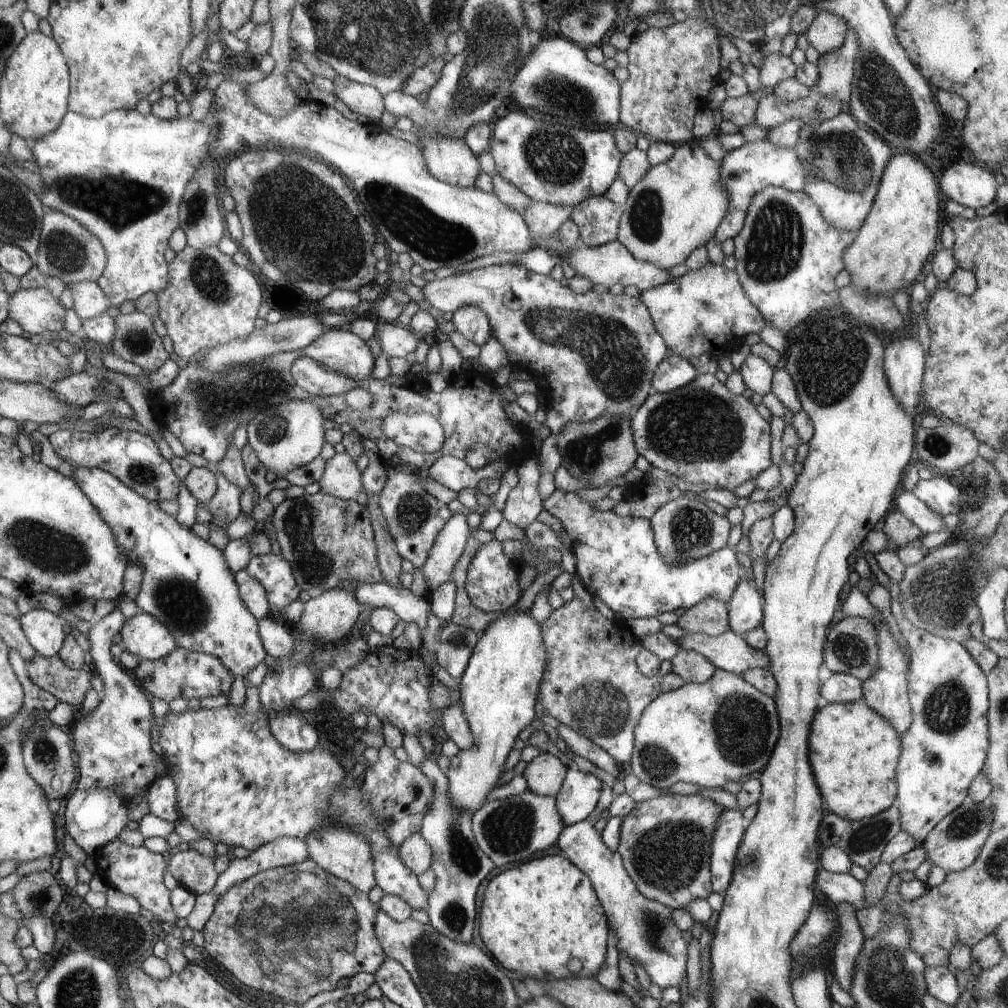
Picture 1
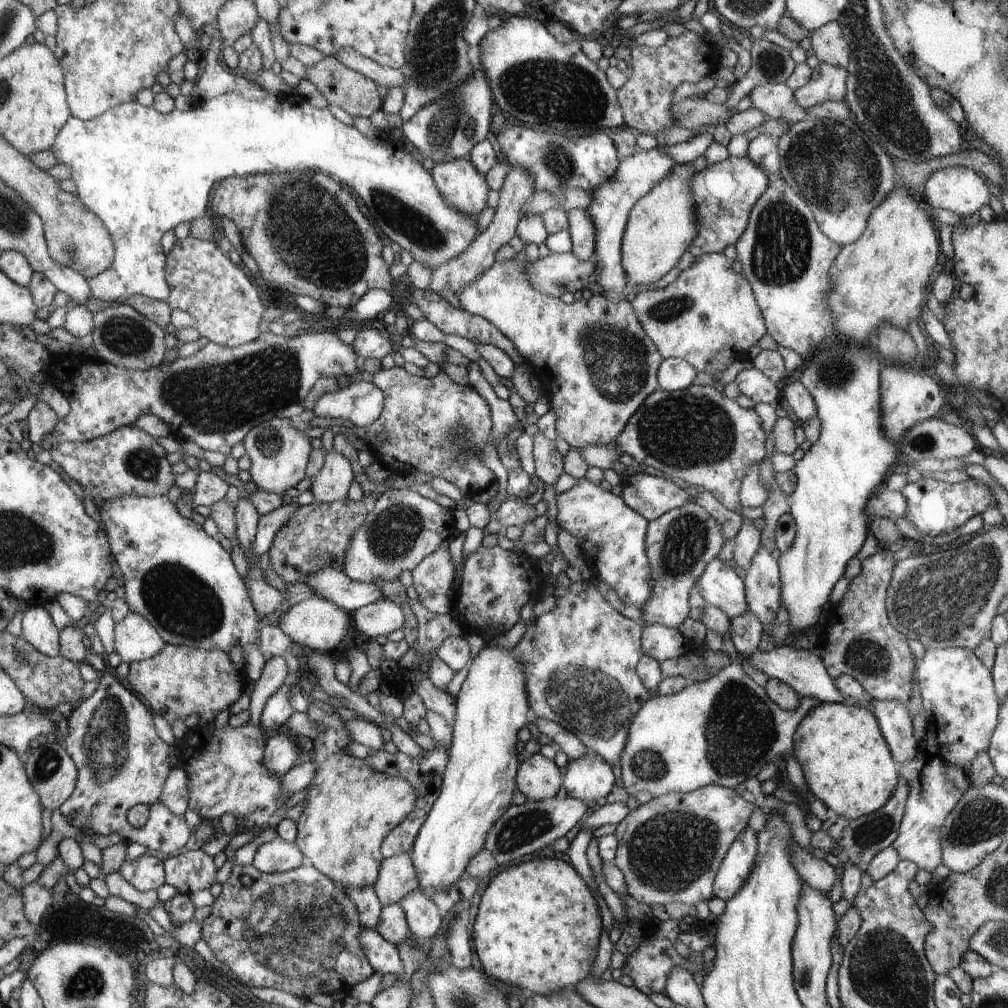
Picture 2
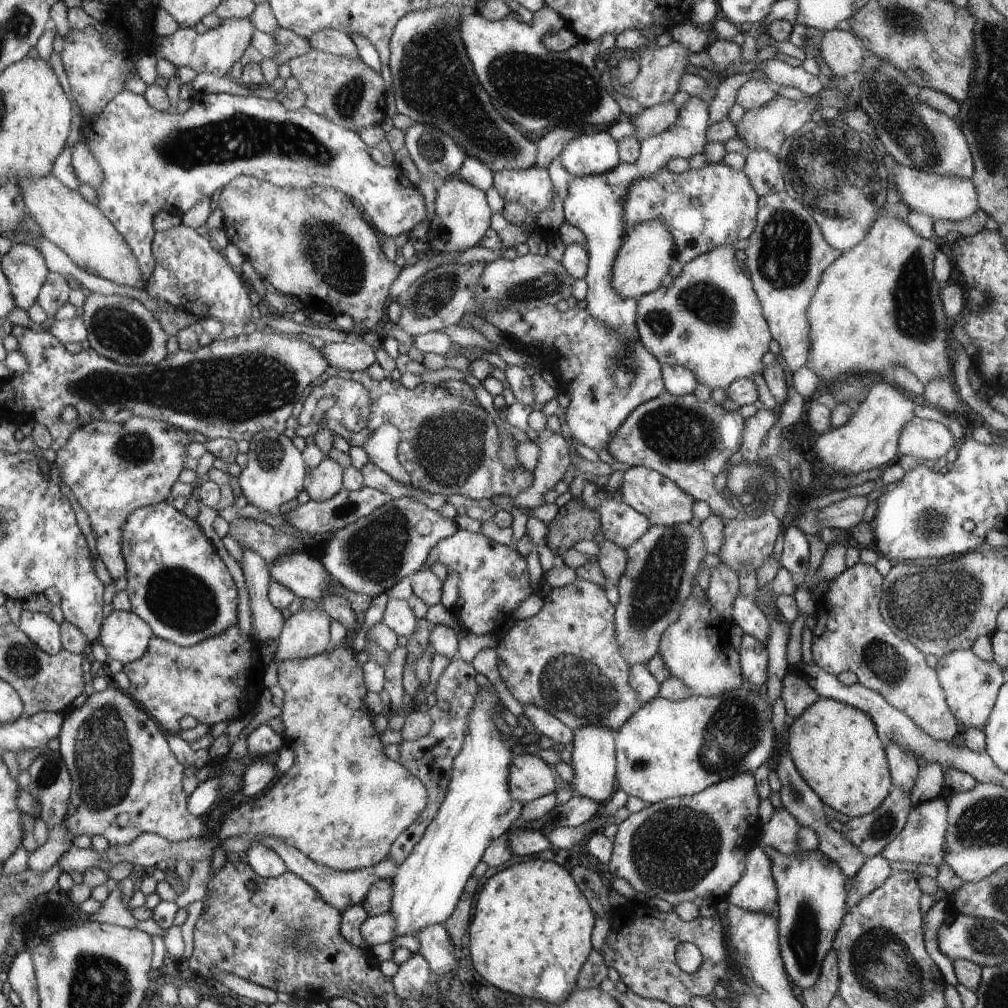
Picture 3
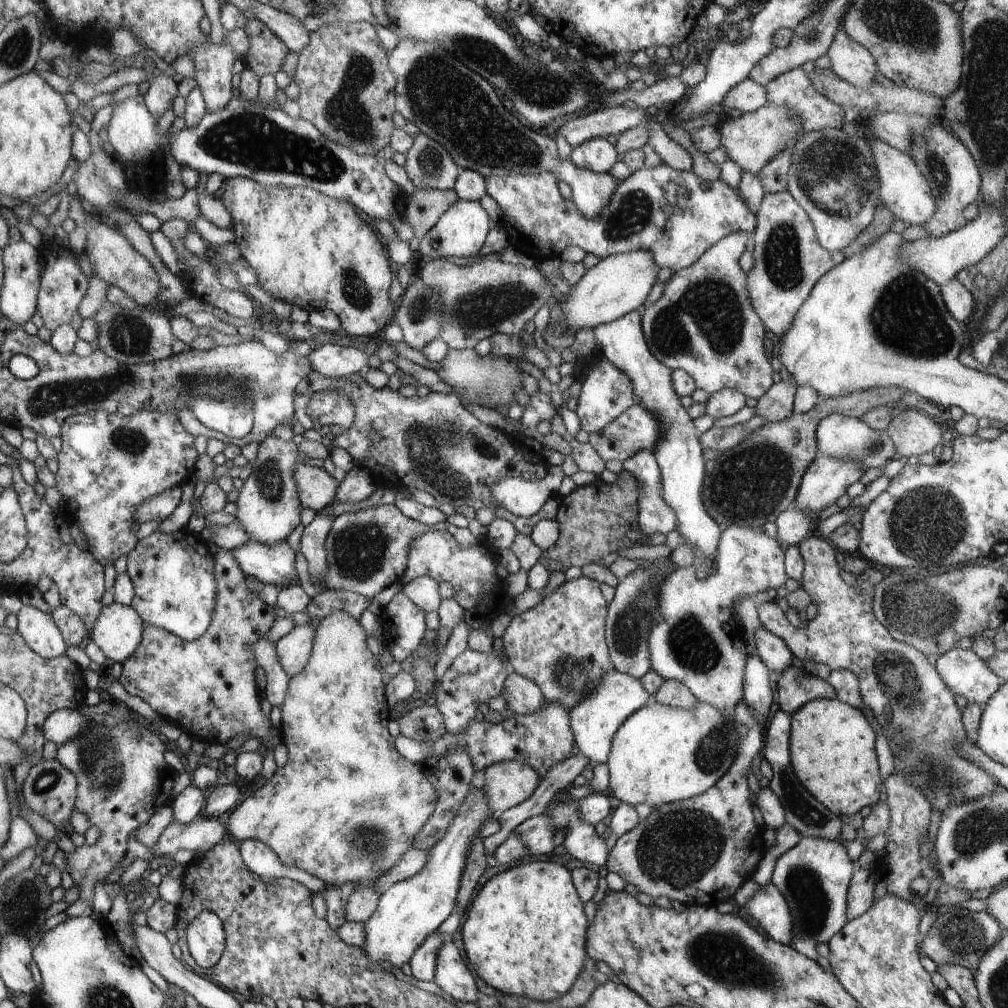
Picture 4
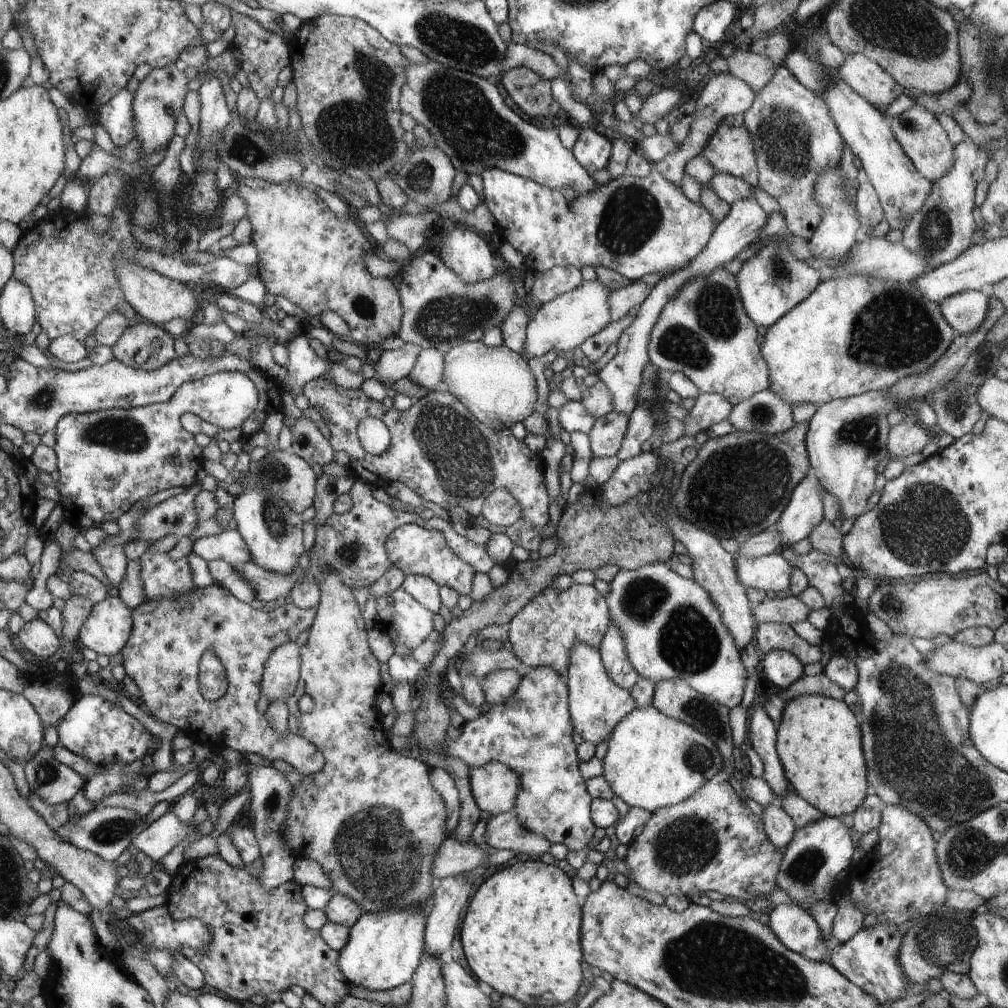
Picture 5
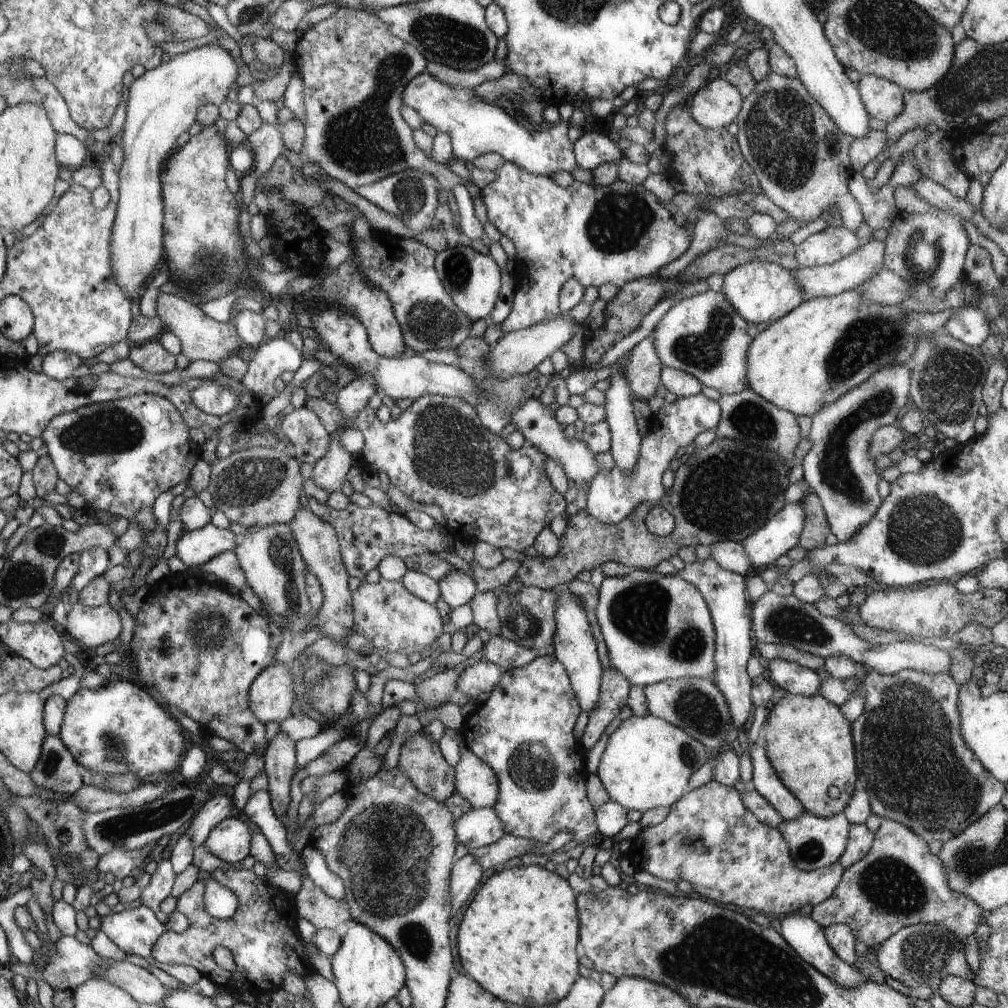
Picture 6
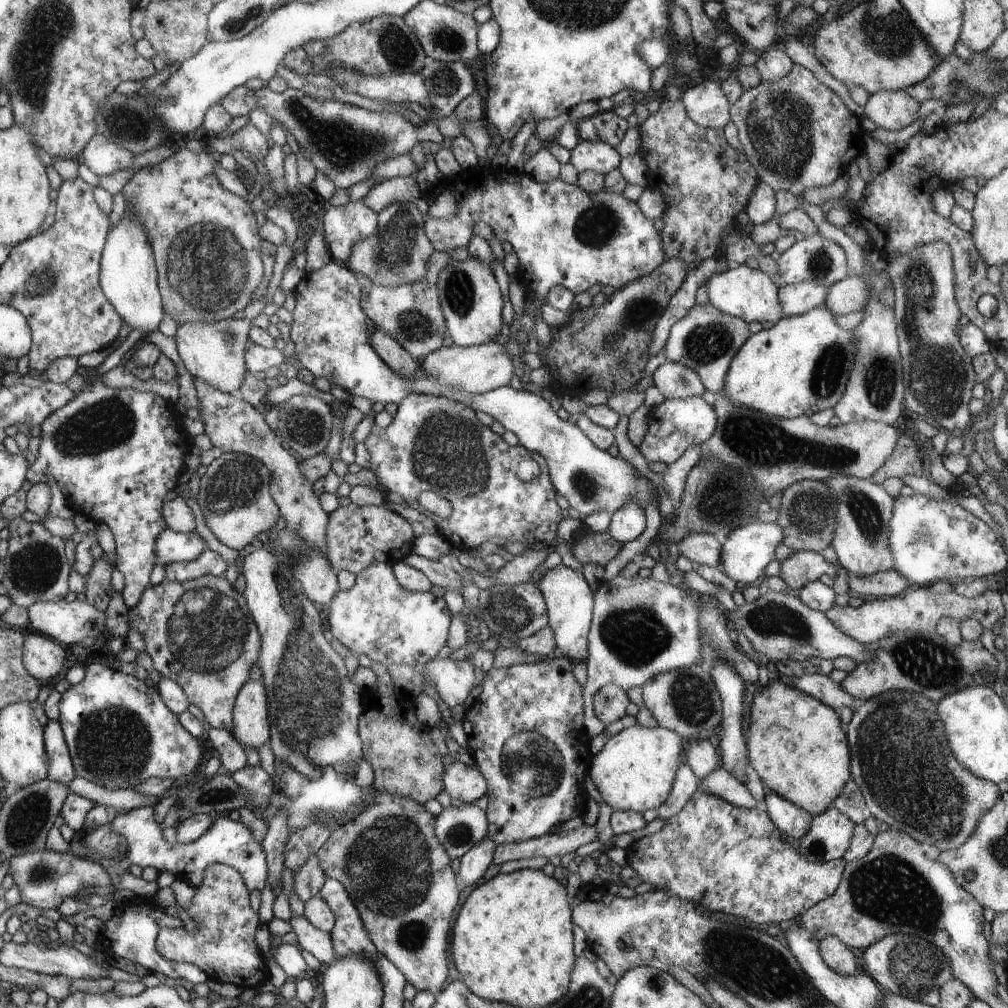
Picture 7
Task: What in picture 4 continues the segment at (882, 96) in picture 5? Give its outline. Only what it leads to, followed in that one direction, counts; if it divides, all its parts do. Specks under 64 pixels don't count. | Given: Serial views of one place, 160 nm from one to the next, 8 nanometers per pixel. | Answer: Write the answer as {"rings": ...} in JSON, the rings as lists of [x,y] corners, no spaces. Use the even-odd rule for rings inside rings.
{"rings":[[[840,27],[835,34],[834,40],[828,49],[827,55],[831,60],[831,69],[846,82],[861,89],[870,88],[872,85],[876,85],[874,82],[874,76],[878,72],[876,61],[870,51],[863,47],[861,44],[854,42]]]}

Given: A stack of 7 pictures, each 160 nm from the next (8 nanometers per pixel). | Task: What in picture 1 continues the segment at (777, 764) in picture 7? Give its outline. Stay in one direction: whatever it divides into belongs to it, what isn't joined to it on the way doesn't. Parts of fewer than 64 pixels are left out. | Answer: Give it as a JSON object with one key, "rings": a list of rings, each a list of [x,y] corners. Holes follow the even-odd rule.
{"rings":[[[822,703],[810,725],[810,761],[824,810],[859,821],[890,808],[897,798],[896,769],[901,736],[864,703]]]}

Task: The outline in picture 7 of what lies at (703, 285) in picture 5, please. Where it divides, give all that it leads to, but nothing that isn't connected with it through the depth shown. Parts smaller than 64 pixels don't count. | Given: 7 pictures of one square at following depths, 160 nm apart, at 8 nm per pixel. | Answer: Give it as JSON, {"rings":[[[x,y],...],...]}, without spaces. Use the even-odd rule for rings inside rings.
{"rings":[[[714,305],[693,306],[686,317],[674,323],[666,341],[666,361],[679,362],[698,373],[704,386],[717,394],[724,388],[730,363],[737,350],[750,338],[748,323],[719,311]]]}

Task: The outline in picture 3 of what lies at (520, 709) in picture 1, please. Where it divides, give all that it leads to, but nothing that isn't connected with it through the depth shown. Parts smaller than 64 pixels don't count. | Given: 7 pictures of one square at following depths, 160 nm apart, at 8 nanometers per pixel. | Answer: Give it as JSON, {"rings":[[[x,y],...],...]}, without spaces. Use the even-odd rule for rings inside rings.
{"rings":[[[482,688],[476,698],[475,707],[468,716],[469,732],[453,762],[446,798],[391,880],[389,913],[397,919],[397,936],[416,935],[427,926],[449,920],[485,848],[514,826],[523,807],[509,790],[509,770],[513,762],[510,748],[500,740],[492,722],[498,700],[492,692]]]}

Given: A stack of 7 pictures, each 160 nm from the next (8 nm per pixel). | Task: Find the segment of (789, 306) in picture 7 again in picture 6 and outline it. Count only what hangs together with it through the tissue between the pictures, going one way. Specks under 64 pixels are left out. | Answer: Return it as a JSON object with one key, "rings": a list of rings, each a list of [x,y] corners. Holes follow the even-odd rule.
{"rings":[[[871,239],[862,243],[858,250],[846,255],[839,261],[833,262],[831,265],[792,269],[791,274],[797,279],[799,287],[803,288],[804,301],[809,301],[811,298],[816,297],[831,297],[844,291],[855,289],[858,285],[877,275],[878,271],[884,270],[884,253],[885,241]]]}

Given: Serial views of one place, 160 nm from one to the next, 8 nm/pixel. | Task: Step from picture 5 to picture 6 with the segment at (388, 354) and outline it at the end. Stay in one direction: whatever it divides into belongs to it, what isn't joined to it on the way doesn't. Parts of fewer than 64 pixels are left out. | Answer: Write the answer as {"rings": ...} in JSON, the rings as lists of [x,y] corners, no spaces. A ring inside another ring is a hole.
{"rings":[[[355,377],[337,392],[334,404],[340,407],[341,414],[345,415],[346,421],[353,421],[375,392],[375,383],[371,377]]]}

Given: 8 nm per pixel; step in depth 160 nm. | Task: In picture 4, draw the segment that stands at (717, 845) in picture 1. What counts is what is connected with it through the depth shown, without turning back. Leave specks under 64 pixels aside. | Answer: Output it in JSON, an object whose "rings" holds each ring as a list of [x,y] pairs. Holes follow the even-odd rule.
{"rings":[[[772,883],[760,886],[748,903],[748,920],[756,922],[766,936],[791,947],[794,936],[793,918],[784,895]]]}

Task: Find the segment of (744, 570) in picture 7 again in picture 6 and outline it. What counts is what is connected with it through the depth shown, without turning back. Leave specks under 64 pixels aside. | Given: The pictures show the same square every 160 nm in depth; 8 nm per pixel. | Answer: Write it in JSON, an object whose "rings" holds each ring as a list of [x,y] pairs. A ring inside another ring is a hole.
{"rings":[[[801,502],[786,504],[760,530],[747,536],[740,544],[752,570],[772,566],[779,556],[797,546],[804,521],[805,507]]]}

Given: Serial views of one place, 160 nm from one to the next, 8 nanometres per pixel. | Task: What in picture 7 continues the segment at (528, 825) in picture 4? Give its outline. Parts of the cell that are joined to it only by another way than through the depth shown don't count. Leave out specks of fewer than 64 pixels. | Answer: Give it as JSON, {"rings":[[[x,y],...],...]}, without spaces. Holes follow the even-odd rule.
{"rings":[[[474,803],[444,807],[438,816],[434,816],[434,824],[432,826],[438,842],[444,847],[450,858],[460,858],[476,843],[481,843],[484,837],[488,837],[485,810],[480,809]]]}

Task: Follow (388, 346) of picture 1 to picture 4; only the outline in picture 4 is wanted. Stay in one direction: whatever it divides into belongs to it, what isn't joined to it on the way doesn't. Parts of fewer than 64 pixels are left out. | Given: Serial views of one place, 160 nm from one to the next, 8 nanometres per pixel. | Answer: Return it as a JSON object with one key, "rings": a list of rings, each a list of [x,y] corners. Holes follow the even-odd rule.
{"rings":[[[328,343],[316,347],[309,356],[312,372],[336,378],[347,377],[354,373],[363,374],[368,370],[369,356],[354,347]]]}

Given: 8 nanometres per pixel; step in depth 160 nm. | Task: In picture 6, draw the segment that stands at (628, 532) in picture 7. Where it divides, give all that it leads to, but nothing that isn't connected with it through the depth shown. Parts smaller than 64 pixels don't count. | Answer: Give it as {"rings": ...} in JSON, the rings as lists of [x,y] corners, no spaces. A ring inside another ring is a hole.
{"rings":[[[622,373],[611,375],[611,385],[606,391],[604,405],[611,432],[611,447],[615,466],[629,473],[637,463],[642,437],[636,427],[636,416],[632,407],[632,391]]]}

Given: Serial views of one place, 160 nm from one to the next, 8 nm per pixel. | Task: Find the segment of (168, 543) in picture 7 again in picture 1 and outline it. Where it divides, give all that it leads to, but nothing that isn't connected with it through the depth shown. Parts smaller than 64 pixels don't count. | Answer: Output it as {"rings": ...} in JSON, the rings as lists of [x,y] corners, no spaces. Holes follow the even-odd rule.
{"rings":[[[386,581],[379,583],[362,583],[352,590],[354,598],[364,606],[371,606],[373,609],[389,608],[395,610],[401,619],[406,623],[416,621],[418,623],[420,638],[423,640],[423,634],[427,626],[428,615],[431,606],[427,596],[417,597],[410,589],[399,589],[390,586]]]}

